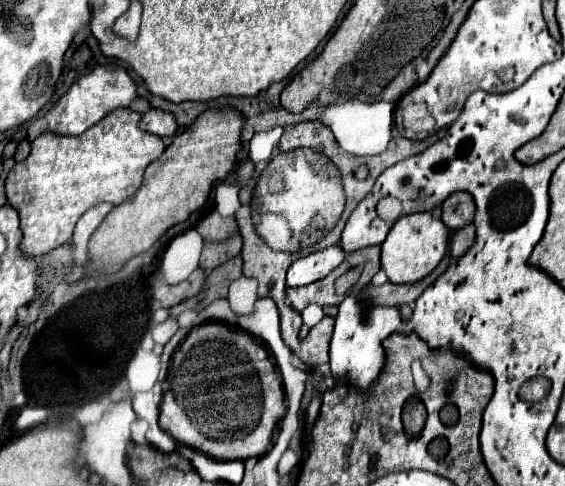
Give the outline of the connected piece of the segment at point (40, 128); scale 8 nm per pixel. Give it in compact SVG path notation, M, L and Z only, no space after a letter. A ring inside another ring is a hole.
M101 65L95 67L91 73L77 79L69 91L39 119L29 125L29 141L37 135L51 131L57 135L81 135L95 123L99 123L107 113L119 107L129 107L137 99L137 83L129 77L123 67L117 65Z

